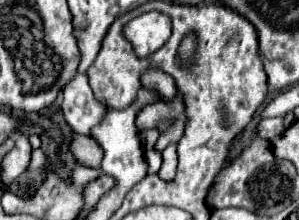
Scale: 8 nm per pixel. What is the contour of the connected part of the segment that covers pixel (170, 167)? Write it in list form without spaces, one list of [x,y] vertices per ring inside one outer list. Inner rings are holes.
[[[170,143],[164,149],[164,173],[160,173],[160,179],[170,181],[176,175],[176,165],[178,165],[178,155],[176,155],[176,143]]]

